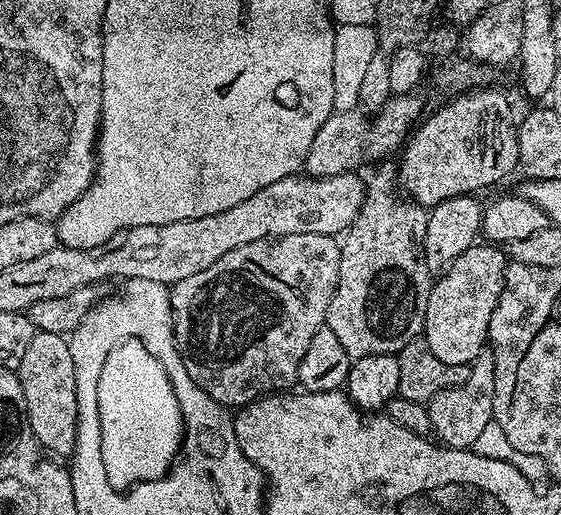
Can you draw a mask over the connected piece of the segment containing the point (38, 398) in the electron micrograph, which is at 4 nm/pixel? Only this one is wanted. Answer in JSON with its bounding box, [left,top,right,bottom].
[16,332,78,458]

